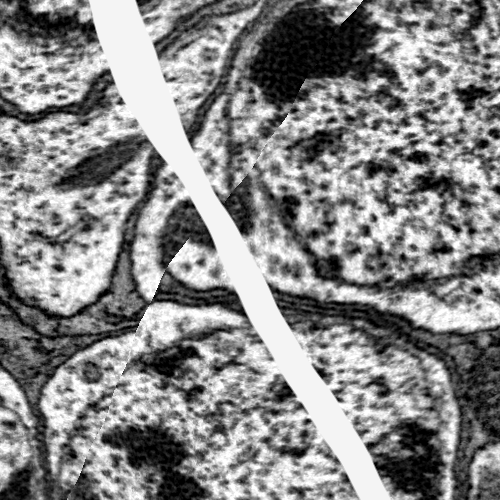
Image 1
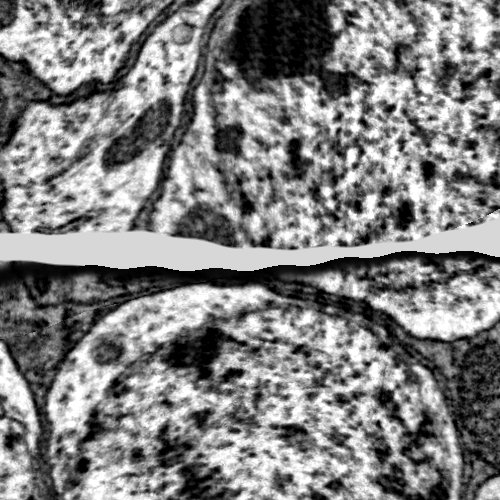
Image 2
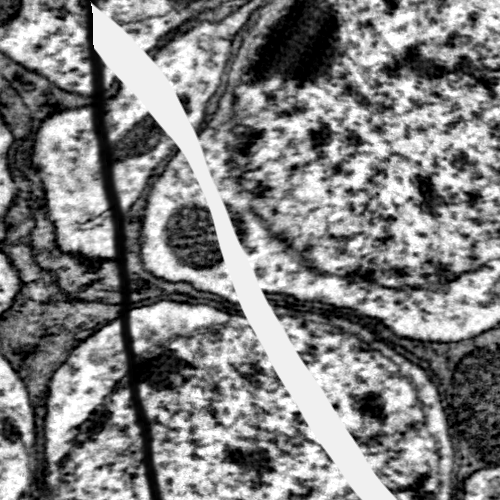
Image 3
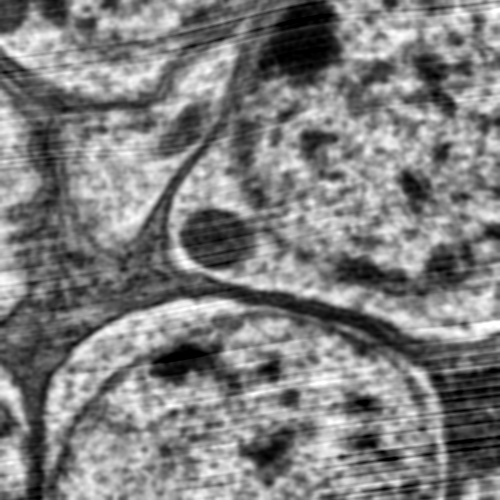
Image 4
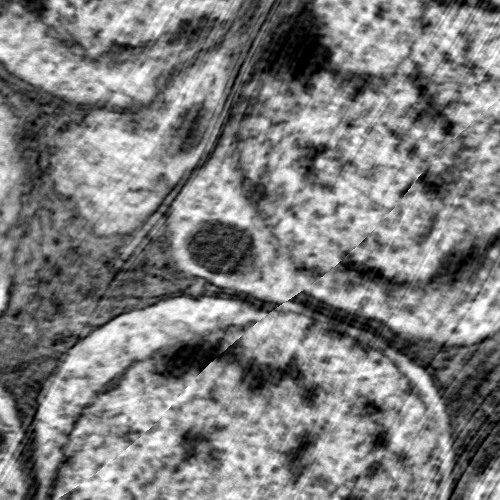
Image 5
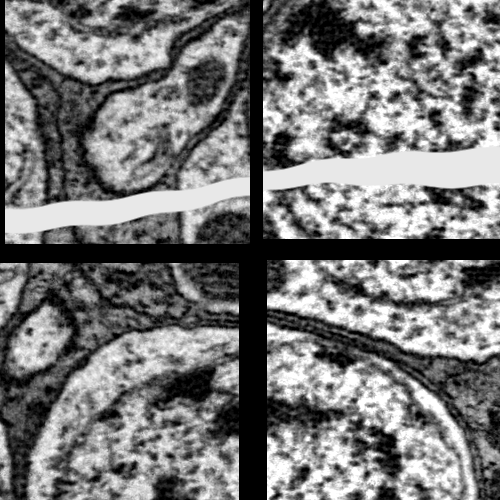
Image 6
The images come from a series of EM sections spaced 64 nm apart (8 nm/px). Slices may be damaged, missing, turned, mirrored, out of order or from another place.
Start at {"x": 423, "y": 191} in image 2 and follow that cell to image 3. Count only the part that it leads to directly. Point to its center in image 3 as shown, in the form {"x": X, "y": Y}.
{"x": 391, "y": 125}

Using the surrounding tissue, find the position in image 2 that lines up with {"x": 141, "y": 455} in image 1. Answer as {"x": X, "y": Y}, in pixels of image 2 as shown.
{"x": 151, "y": 464}

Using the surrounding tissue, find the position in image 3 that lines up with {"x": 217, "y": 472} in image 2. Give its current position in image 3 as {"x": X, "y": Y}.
{"x": 182, "y": 494}

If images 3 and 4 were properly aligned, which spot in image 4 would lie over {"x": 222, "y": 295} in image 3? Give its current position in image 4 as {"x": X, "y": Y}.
{"x": 240, "y": 287}

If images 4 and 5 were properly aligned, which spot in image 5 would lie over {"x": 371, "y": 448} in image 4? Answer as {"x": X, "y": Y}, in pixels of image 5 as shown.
{"x": 383, "y": 448}

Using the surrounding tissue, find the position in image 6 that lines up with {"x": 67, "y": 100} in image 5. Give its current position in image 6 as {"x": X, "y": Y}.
{"x": 78, "y": 76}

